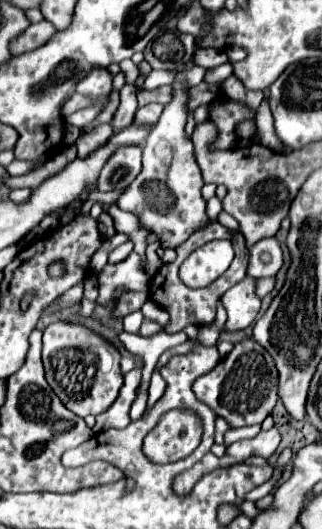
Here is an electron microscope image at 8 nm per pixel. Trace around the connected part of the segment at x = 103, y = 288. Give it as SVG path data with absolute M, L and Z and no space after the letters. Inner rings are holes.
M132 252L126 260L118 262L118 264L106 264L104 270L98 274L100 280L100 304L112 304L114 300L114 292L124 286L124 288L136 288L137 291L148 291L150 277L142 270L142 258L140 254Z

